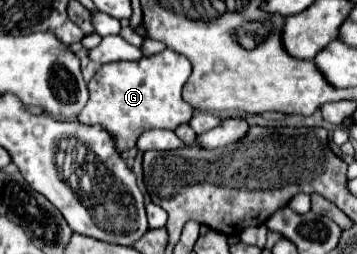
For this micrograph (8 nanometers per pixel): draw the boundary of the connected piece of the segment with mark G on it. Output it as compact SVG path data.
M165 49L159 55L143 57L139 61L121 61L103 65L89 81L89 101L79 113L79 121L85 125L103 125L115 139L119 151L135 147L137 137L147 129L171 129L189 123L193 107L183 101L181 89L191 75L191 63L173 49Z

